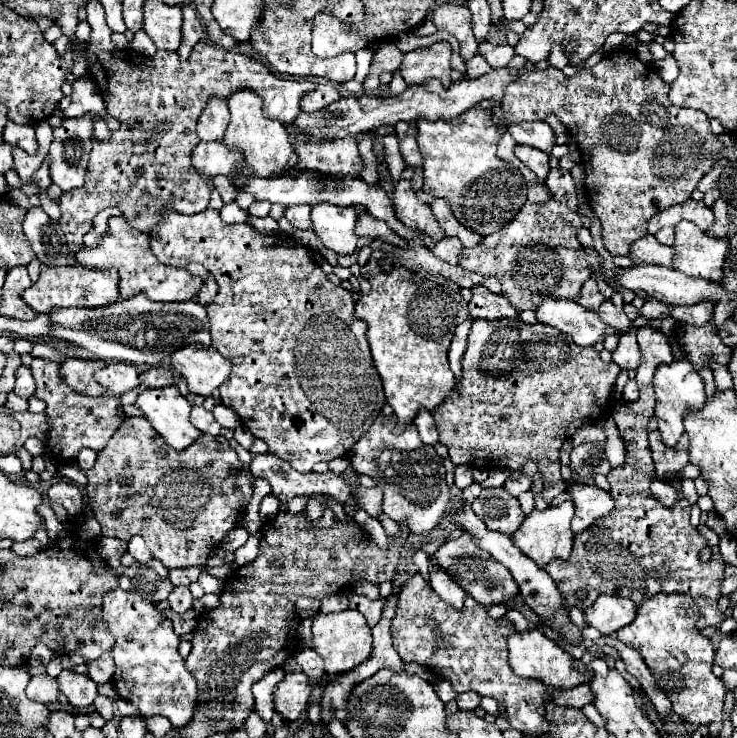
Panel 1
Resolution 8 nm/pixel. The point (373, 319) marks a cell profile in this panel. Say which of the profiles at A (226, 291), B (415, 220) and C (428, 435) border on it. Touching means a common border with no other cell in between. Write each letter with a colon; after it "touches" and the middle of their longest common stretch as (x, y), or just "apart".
A: touches (371, 352)
B: apart
C: touches (421, 410)

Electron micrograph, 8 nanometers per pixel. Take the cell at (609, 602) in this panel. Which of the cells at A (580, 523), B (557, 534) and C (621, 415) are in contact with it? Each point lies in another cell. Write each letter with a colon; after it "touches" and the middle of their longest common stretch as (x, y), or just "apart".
A: apart
B: apart
C: touches (616, 595)

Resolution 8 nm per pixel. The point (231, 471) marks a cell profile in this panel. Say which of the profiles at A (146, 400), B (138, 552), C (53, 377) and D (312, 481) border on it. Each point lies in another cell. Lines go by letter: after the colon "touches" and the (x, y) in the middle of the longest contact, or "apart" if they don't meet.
A: touches (164, 439)
B: touches (144, 540)
C: touches (112, 435)
D: touches (251, 472)

